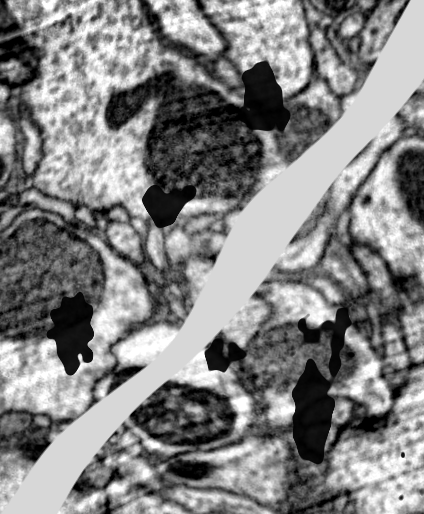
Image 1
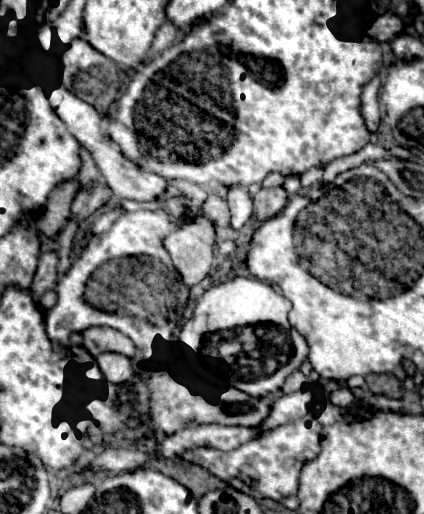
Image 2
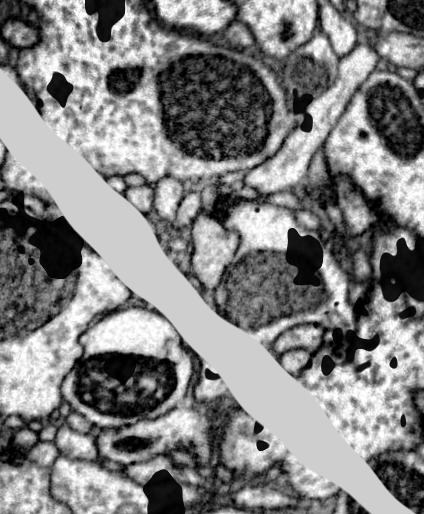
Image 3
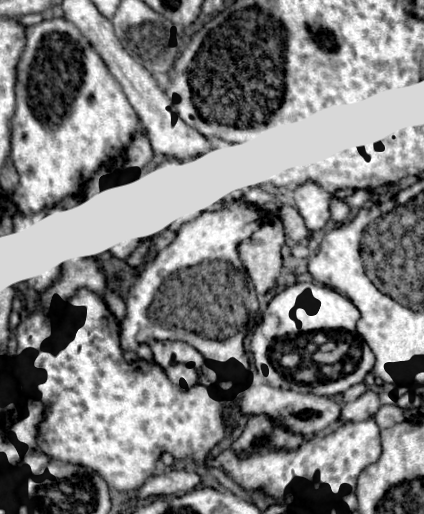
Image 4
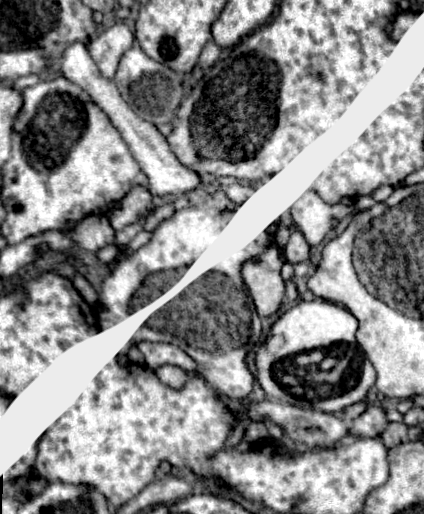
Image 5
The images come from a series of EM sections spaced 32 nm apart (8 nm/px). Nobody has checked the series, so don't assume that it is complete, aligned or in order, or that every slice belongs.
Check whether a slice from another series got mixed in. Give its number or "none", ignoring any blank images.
none

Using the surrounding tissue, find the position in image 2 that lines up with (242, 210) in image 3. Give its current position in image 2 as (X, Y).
(165, 214)

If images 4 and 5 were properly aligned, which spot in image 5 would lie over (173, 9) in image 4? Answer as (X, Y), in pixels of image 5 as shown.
(171, 59)

